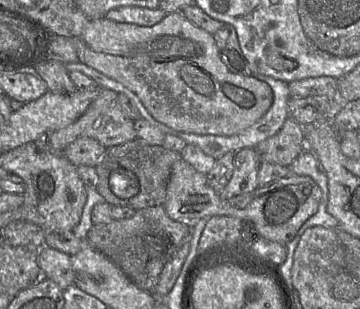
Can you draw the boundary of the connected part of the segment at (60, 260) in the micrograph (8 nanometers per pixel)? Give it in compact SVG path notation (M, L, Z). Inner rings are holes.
M50 247L40 248L37 262L45 276L62 290L74 284L70 255Z

